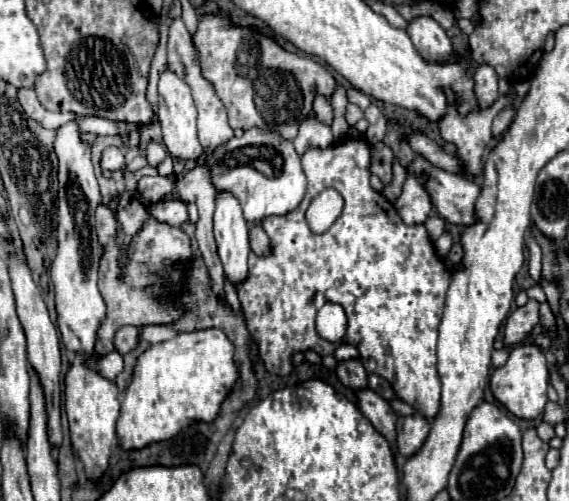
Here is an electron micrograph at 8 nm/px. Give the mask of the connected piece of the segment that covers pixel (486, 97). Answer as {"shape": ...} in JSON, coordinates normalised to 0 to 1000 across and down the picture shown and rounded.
{"shape":[[[849,126],[849,130],[838,134],[831,158],[835,158],[835,186],[838,186],[838,194],[842,194],[845,214],[866,210],[866,202],[877,194],[877,182],[873,182],[873,162],[877,162],[877,154],[873,154],[870,138],[866,138],[863,130]]]}

